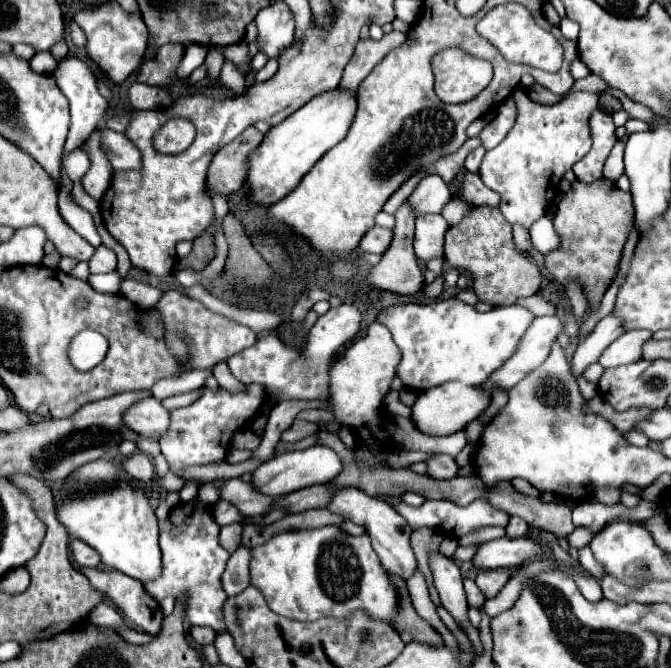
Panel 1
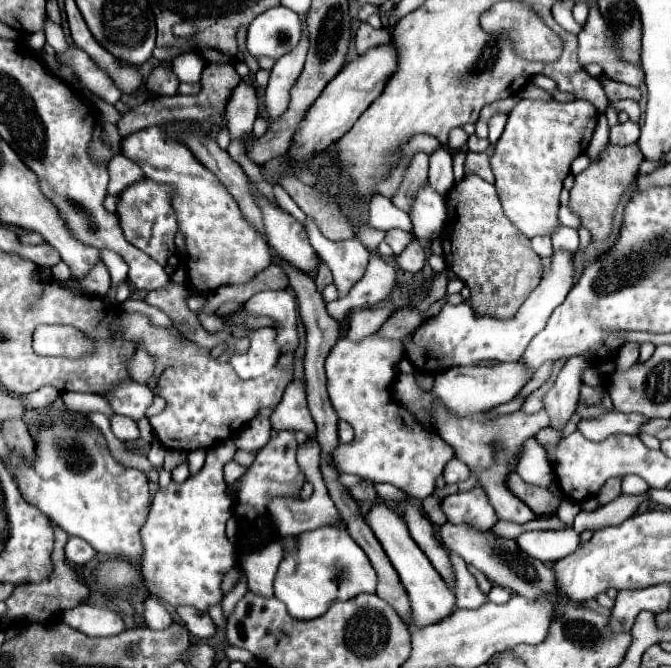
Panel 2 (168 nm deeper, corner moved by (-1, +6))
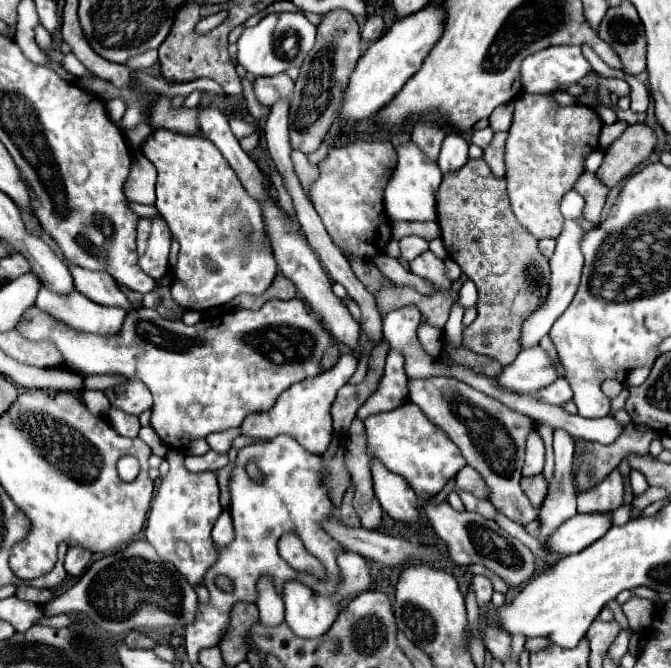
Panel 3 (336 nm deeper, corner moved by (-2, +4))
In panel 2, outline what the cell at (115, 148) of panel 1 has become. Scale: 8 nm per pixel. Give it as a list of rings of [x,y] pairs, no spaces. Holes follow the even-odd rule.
[[[152,126],[144,128],[142,132],[134,132],[134,136],[126,136],[120,142],[120,152],[126,158],[132,158],[148,178],[156,182],[166,182],[174,188],[174,200],[172,206],[178,214],[180,222],[180,232],[186,236],[186,246],[188,246],[188,284],[194,290],[200,292],[212,292],[218,286],[224,284],[242,284],[248,282],[254,274],[270,266],[270,252],[264,242],[264,238],[240,216],[240,210],[234,202],[234,198],[228,194],[228,190],[220,184],[220,180],[206,170],[190,152],[190,148],[184,148],[184,144],[178,144],[176,140],[170,140],[164,136],[162,126]]]

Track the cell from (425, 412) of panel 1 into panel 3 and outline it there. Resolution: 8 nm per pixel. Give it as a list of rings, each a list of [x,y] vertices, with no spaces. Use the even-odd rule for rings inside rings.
[[[541,346],[523,348],[513,364],[505,366],[497,382],[513,392],[535,394],[559,378],[551,356]]]

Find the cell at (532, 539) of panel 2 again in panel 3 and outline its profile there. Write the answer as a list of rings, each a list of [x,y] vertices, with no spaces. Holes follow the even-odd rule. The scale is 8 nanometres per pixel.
[[[577,514],[549,538],[547,548],[561,556],[575,554],[599,540],[611,528],[611,514]]]

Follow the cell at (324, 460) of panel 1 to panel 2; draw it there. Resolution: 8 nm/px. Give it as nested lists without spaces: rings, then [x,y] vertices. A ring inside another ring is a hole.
[[[372,334],[360,342],[342,338],[326,358],[326,378],[330,402],[338,418],[356,424],[356,436],[350,444],[338,442],[330,462],[340,474],[356,474],[370,482],[390,482],[408,496],[424,500],[432,494],[436,478],[454,450],[438,436],[424,430],[416,418],[392,398],[392,384],[398,376],[398,364],[404,358],[400,340]]]

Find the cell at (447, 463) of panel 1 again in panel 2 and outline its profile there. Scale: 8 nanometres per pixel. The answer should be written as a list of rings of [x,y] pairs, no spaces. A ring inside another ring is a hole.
[[[454,456],[450,462],[446,462],[446,468],[444,468],[444,472],[442,472],[442,476],[444,476],[446,484],[462,482],[462,480],[466,480],[466,478],[468,478],[468,474],[470,474],[468,466],[466,466],[466,464],[462,464],[462,460],[458,460],[456,456]]]

